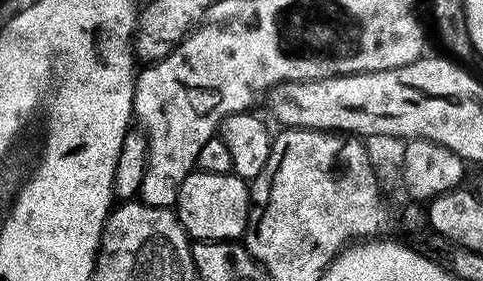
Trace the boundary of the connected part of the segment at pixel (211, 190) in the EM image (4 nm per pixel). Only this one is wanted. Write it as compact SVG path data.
M194 169L178 188L175 213L190 239L196 241L231 242L244 239L249 223L251 186L234 172L203 172Z

